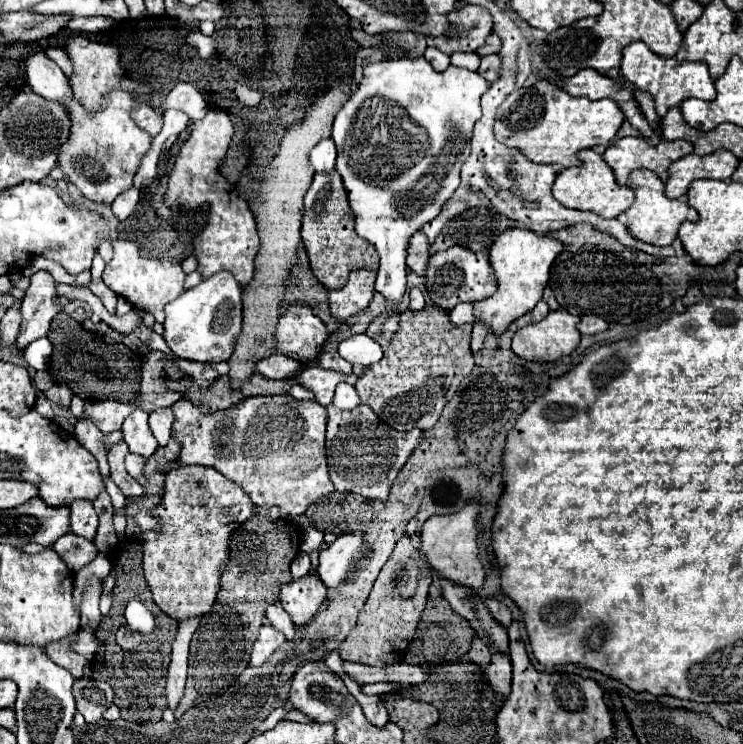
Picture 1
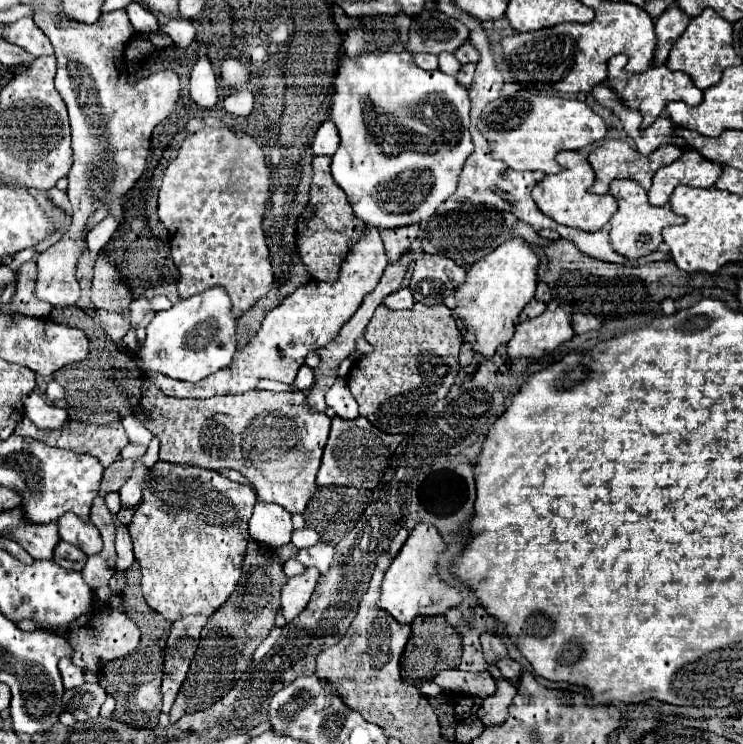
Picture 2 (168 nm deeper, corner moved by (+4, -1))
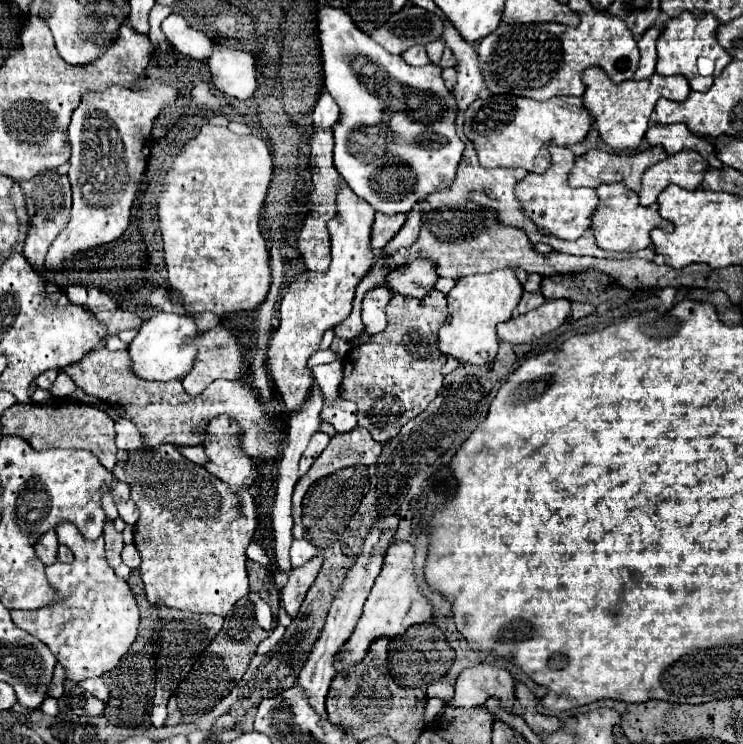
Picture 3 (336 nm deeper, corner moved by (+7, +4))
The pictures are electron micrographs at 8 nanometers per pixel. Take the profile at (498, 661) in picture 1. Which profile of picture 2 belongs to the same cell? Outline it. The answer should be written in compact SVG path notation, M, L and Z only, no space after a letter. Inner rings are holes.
M498 679L498 691L492 697L486 697L478 711L478 719L484 723L484 727L500 725L508 717L508 707L514 695L516 695L514 685L506 679Z

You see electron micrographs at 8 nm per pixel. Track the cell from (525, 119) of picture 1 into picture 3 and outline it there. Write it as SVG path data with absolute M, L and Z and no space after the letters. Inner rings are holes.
M495 94L475 100L465 112L465 134L475 144L479 164L485 168L525 168L527 172L545 172L551 166L547 148L551 144L571 146L583 142L591 130L591 114L577 96L555 96L543 102Z

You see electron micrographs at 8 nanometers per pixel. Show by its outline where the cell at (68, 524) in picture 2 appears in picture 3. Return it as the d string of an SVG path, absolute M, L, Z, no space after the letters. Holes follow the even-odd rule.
M61 522L57 528L57 538L61 544L69 546L75 554L75 562L61 564L55 562L45 568L45 574L59 590L61 602L43 606L39 610L13 610L13 622L45 642L57 656L57 662L67 670L69 680L87 680L103 676L113 670L121 656L135 642L139 626L137 602L125 580L119 580L113 568L107 566L103 536L97 540L87 540L79 534L77 526L71 522Z

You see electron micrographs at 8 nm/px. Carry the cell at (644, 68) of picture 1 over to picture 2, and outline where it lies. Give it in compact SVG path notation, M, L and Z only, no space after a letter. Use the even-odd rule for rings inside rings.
M616 55L608 61L606 85L610 85L610 89L614 89L618 93L618 97L622 99L624 105L628 105L630 109L638 109L642 113L642 117L644 117L642 131L658 119L658 115L664 111L664 107L670 101L684 101L686 105L700 105L702 103L702 91L696 89L694 81L686 73L680 73L680 71L672 73L666 65L652 67L644 73L626 73L624 65L626 65L624 55Z

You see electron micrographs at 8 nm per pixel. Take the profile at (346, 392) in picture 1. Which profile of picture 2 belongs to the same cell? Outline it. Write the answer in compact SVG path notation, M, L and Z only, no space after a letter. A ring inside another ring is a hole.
M338 379L330 387L330 391L326 393L326 403L342 419L356 419L358 417L358 403L352 397L352 393L350 393L350 389L348 389L344 379Z

